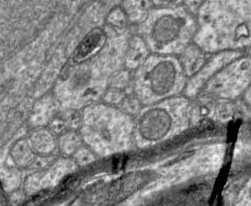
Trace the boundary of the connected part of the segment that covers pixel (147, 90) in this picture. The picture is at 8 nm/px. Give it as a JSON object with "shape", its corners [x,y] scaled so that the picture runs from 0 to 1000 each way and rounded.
{"shape":[[[598,262],[530,350],[534,461],[566,515],[729,456],[749,374],[709,272]]]}

